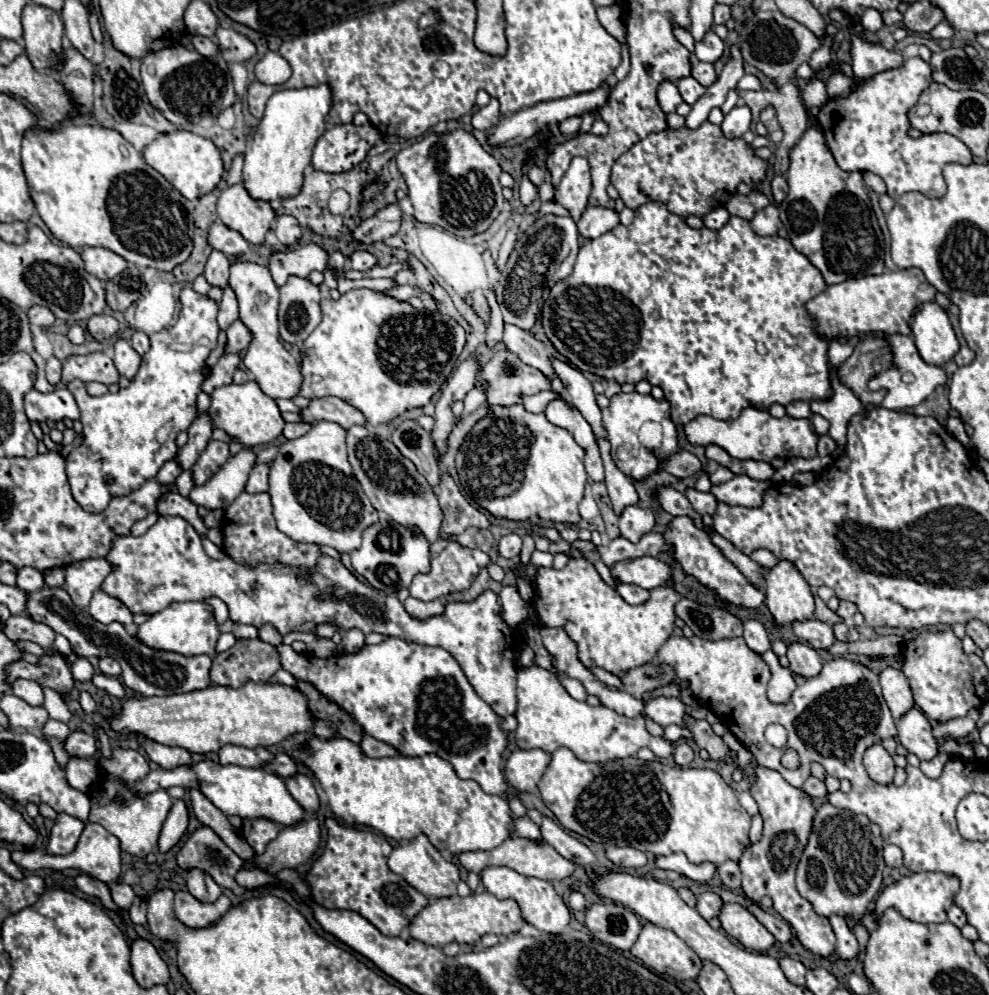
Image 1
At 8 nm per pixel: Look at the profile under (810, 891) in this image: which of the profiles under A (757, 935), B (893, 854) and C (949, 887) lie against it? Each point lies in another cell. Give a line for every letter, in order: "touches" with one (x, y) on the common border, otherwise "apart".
A: apart
B: touches (882, 855)
C: touches (872, 903)

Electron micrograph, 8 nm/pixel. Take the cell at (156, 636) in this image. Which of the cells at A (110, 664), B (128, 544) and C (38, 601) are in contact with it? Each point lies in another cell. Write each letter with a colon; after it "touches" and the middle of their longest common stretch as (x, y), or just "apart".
A: apart
B: touches (176, 601)
C: touches (170, 651)

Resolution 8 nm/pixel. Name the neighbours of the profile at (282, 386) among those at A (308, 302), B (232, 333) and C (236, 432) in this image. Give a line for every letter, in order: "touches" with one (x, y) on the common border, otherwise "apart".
A: touches (277, 316)
B: touches (249, 333)
C: touches (261, 390)

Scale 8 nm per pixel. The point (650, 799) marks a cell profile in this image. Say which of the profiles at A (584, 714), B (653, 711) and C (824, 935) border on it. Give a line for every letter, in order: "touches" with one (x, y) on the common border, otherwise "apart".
A: touches (591, 761)
B: apart
C: touches (743, 852)

